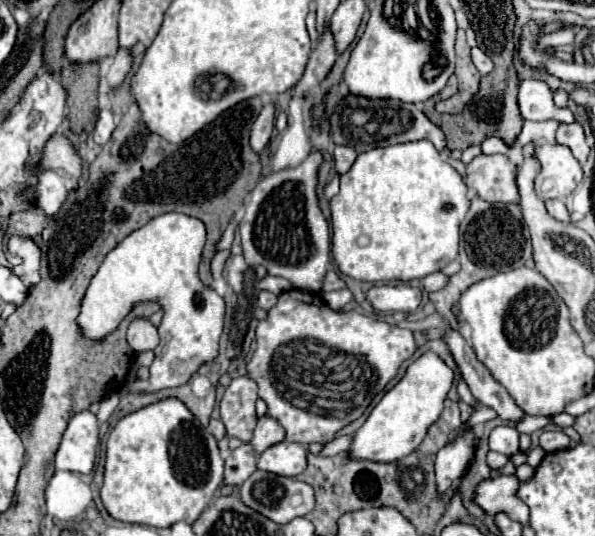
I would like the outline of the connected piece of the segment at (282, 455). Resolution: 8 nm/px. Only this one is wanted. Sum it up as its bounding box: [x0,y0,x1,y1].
[259,442,307,476]

